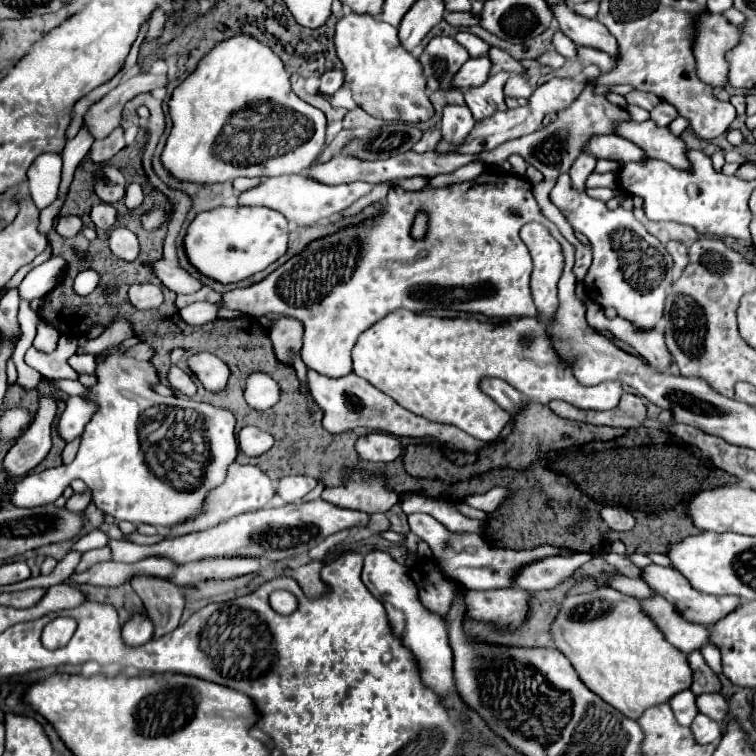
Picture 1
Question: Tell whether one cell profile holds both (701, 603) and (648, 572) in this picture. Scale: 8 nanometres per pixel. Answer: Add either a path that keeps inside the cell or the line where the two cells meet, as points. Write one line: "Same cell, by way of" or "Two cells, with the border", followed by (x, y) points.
Same cell, by way of (675, 589)

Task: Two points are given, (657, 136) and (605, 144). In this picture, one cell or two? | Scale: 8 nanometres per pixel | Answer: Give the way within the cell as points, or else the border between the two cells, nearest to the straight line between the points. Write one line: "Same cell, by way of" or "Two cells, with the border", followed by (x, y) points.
Two cells, with the border (616, 134), (629, 139), (629, 141), (644, 149), (650, 158)

